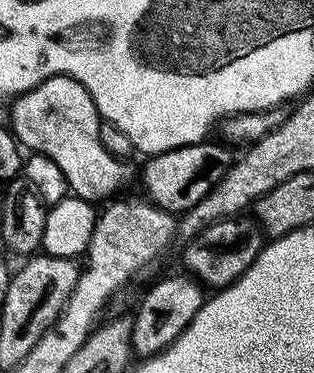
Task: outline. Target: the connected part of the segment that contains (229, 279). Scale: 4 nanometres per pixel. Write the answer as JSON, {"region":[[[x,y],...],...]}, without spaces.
{"region":[[[241,215],[216,221],[185,245],[188,245],[184,249],[184,265],[188,268],[185,270],[209,290],[219,291],[233,285],[261,257],[266,248],[266,234],[255,216]]]}

